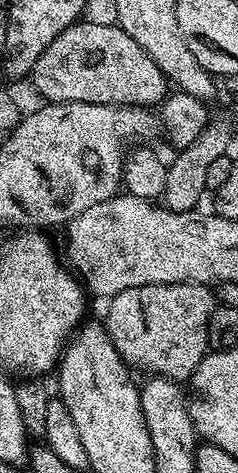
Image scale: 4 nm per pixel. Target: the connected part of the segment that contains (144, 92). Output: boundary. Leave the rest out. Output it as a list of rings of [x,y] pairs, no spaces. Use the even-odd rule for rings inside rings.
[[[80,21],[64,29],[55,40],[37,57],[29,76],[32,83],[47,103],[100,103],[114,107],[142,107],[151,109],[162,104],[165,98],[165,80],[161,69],[153,65],[153,57],[129,37],[114,22],[111,23],[86,23]]]

